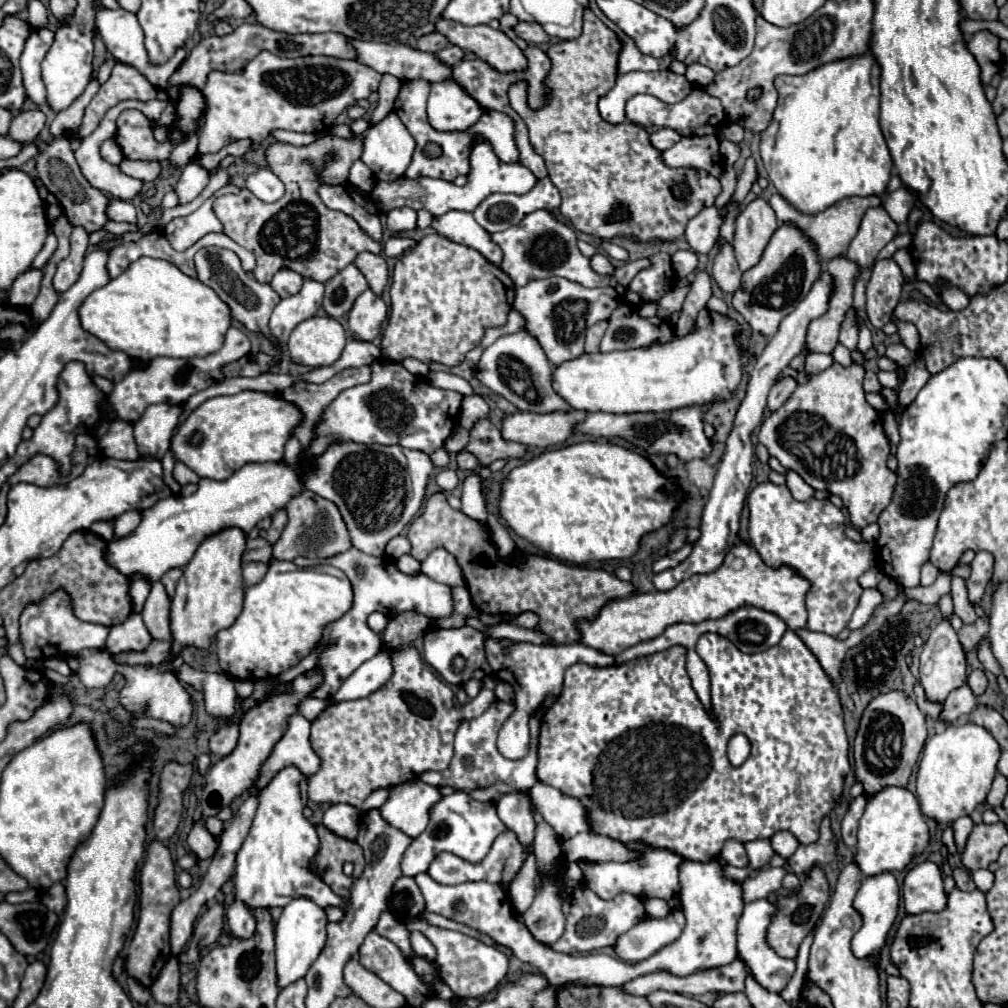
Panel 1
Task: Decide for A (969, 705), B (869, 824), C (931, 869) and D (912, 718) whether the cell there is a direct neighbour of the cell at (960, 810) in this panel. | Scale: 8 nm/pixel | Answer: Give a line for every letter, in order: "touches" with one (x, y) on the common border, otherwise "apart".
A: touches (953, 722)
B: touches (920, 806)
C: apart
D: touches (923, 746)

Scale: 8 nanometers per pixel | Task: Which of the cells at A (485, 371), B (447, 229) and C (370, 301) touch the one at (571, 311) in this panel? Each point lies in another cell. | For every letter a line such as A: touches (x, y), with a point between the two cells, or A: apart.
A: touches (540, 346)
B: apart
C: apart

